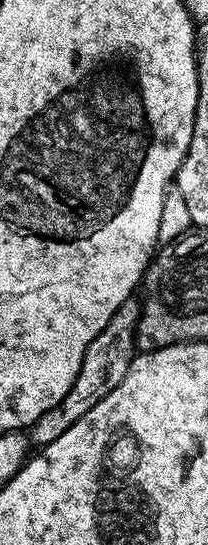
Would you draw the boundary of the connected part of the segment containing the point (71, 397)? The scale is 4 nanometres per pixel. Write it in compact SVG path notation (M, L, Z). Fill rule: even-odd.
M134 297L124 301L124 305L116 309L112 321L108 321L108 325L104 325L92 345L88 345L84 361L80 365L80 373L76 373L72 389L64 393L64 401L48 409L48 413L44 413L44 417L40 417L40 421L36 421L34 426L29 428L30 442L35 448L47 447L49 443L56 441L56 437L60 437L60 433L64 433L64 429L72 429L72 425L76 425L76 421L80 421L80 417L84 417L84 413L88 413L88 409L96 405L96 401L104 401L104 397L108 397L108 393L112 393L112 389L116 389L116 385L124 381L124 373L128 373L130 362L136 354L136 332L141 315L141 302Z

